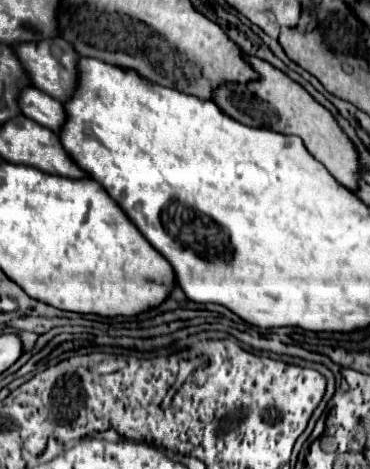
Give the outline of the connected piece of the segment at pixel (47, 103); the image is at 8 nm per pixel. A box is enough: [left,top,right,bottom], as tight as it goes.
[20,87,64,133]

